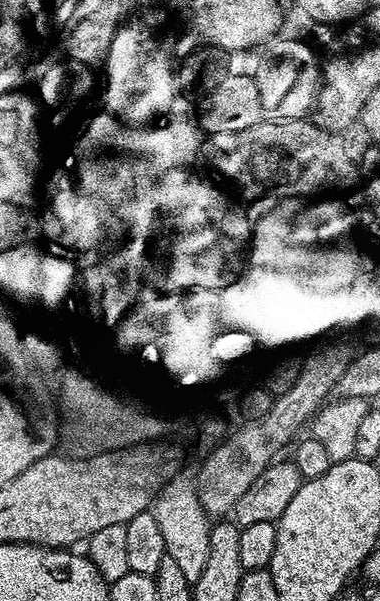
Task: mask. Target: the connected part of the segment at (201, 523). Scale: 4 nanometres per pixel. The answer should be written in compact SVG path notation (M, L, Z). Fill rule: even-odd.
M174 476L161 486L151 512L159 523L159 531L163 533L165 556L175 559L175 564L183 571L183 576L192 583L199 579L199 575L203 575L203 567L207 567L207 550L211 547L211 519L199 503L194 482L181 476Z

